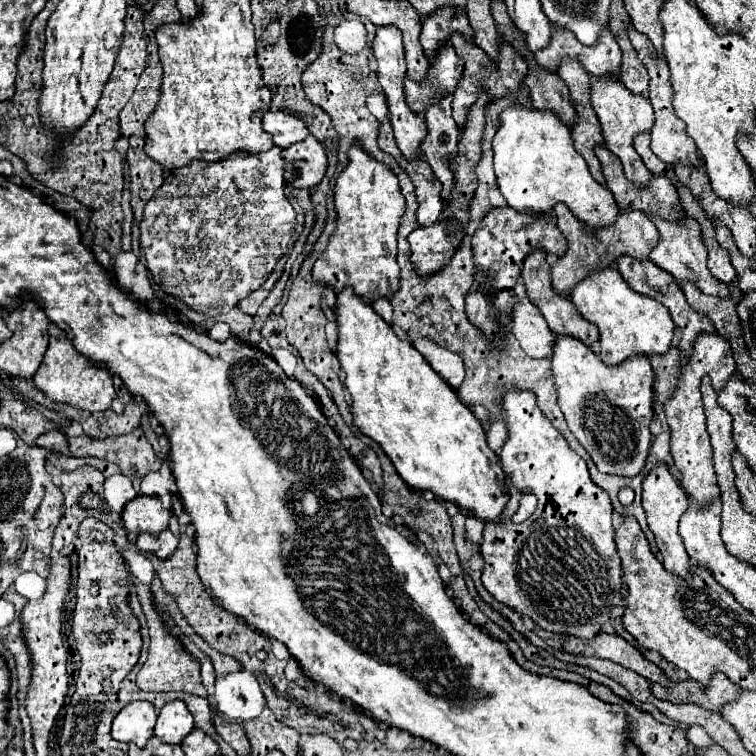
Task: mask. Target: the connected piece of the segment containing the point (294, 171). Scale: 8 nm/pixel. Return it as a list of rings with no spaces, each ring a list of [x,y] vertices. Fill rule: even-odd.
[[[314,136],[282,150],[284,178],[292,188],[314,188],[326,174],[326,154]]]

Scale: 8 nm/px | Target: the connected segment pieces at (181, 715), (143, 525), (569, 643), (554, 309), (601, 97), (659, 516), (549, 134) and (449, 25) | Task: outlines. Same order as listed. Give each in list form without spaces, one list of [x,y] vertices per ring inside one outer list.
[[[172,700],[164,704],[158,714],[154,736],[158,736],[166,744],[180,744],[186,734],[194,728],[194,720],[190,710],[182,700]]]
[[[136,496],[134,502],[126,504],[122,512],[122,522],[128,532],[148,532],[152,536],[160,534],[164,528],[168,528],[172,518],[172,512],[162,506],[160,498],[156,496]]]
[[[598,632],[592,640],[582,640],[582,638],[576,638],[576,636],[566,636],[564,638],[564,650],[572,652],[572,654],[598,656],[598,658],[614,660],[614,662],[618,662],[618,664],[622,664],[622,666],[642,674],[650,682],[658,682],[662,686],[668,684],[666,674],[656,664],[646,660],[642,656],[642,652],[638,652],[630,642],[626,642],[618,634]]]
[[[536,250],[536,252],[530,252],[526,258],[524,258],[524,264],[522,264],[522,278],[526,282],[526,294],[530,296],[532,304],[536,304],[542,312],[542,316],[546,318],[548,326],[552,332],[556,334],[570,334],[578,340],[582,340],[586,346],[592,346],[592,342],[598,340],[598,328],[584,320],[582,314],[578,312],[578,308],[574,306],[574,302],[570,300],[570,296],[566,294],[558,294],[552,290],[552,284],[550,284],[550,266],[546,262],[546,252],[542,250]]]
[[[592,76],[592,86],[590,86],[590,104],[600,120],[602,134],[604,134],[604,144],[606,148],[616,154],[624,166],[624,174],[630,178],[634,184],[646,184],[650,180],[650,172],[644,166],[642,158],[632,146],[632,136],[638,132],[646,132],[654,124],[654,112],[644,94],[634,94],[628,88],[624,88],[622,80],[618,76]]]
[[[658,462],[656,468],[652,468],[650,474],[642,482],[642,508],[646,512],[648,526],[656,536],[658,550],[662,552],[664,568],[684,578],[688,574],[688,568],[690,568],[690,556],[686,554],[686,548],[684,548],[682,538],[678,534],[678,520],[680,520],[682,512],[688,508],[688,494],[674,480],[674,476],[668,472],[668,466],[664,462]]]
[[[510,104],[500,114],[500,126],[492,140],[496,182],[506,202],[516,210],[550,214],[556,202],[564,202],[572,214],[588,226],[600,228],[616,220],[618,206],[610,190],[596,182],[586,160],[574,150],[570,126],[554,110],[536,110],[526,104]]]
[[[442,6],[438,12],[428,14],[422,18],[422,34],[420,34],[420,44],[424,48],[424,54],[432,58],[440,44],[450,38],[450,32],[462,32],[468,38],[472,38],[472,28],[468,24],[468,16],[464,8],[454,8],[454,6]]]

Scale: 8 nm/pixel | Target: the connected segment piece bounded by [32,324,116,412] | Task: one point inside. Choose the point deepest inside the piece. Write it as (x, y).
(65, 375)

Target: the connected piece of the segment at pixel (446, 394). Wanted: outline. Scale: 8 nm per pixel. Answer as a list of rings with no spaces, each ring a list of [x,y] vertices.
[[[344,288],[336,294],[334,312],[338,326],[336,356],[346,376],[344,384],[352,396],[352,416],[360,432],[382,446],[402,480],[414,490],[432,490],[438,498],[474,512],[480,520],[498,520],[510,494],[498,456],[490,450],[480,420],[458,400],[452,386],[430,368],[426,358],[408,340],[400,338],[370,304],[354,294],[354,290]]]

